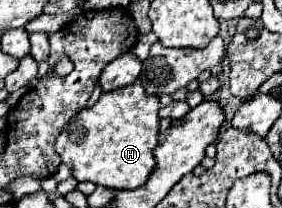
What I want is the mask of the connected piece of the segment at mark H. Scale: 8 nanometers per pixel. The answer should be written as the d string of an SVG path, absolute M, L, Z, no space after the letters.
M137 80L125 88L101 94L93 108L81 110L61 130L55 150L63 164L71 168L77 182L93 182L115 190L135 190L149 178L155 158L153 148L159 134L159 98L143 90Z

